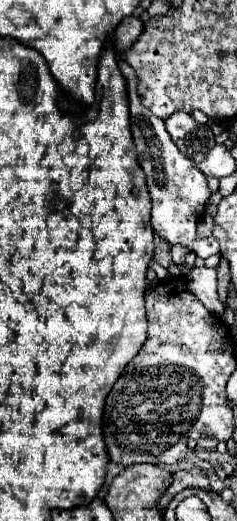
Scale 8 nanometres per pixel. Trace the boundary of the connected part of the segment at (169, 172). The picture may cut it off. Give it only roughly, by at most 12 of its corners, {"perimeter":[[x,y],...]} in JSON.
{"perimeter":[[130,64],[130,130],[146,174],[152,230],[200,258],[218,252],[196,224],[206,176],[142,106]]}

